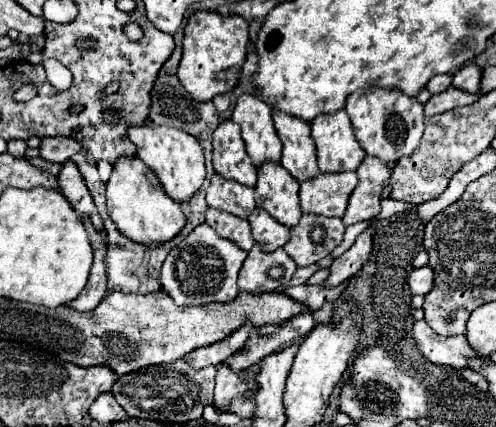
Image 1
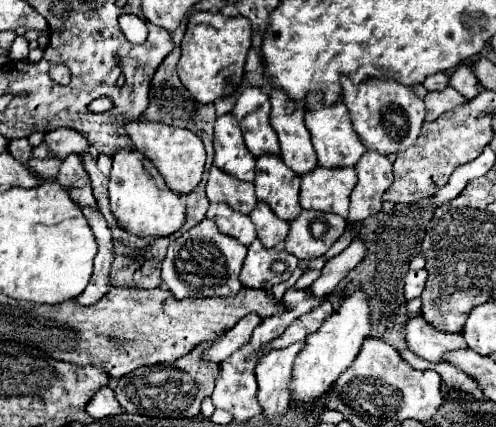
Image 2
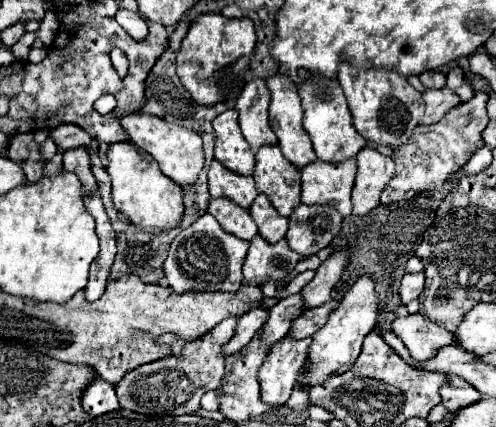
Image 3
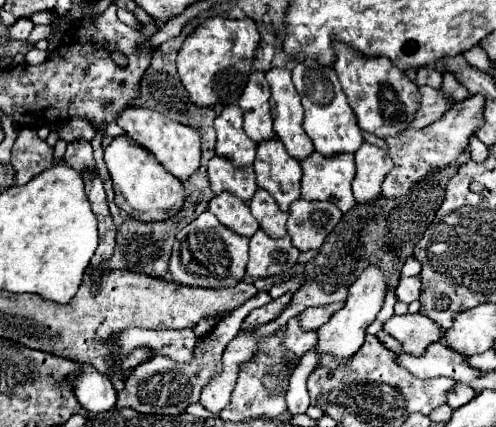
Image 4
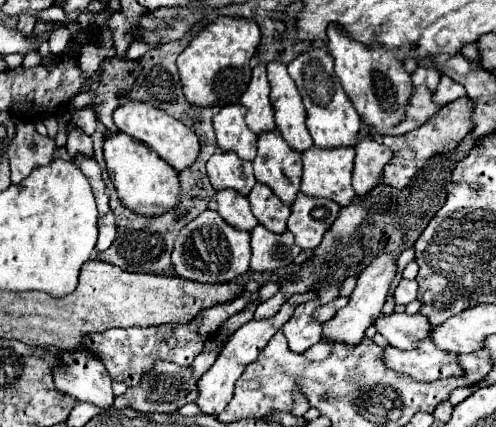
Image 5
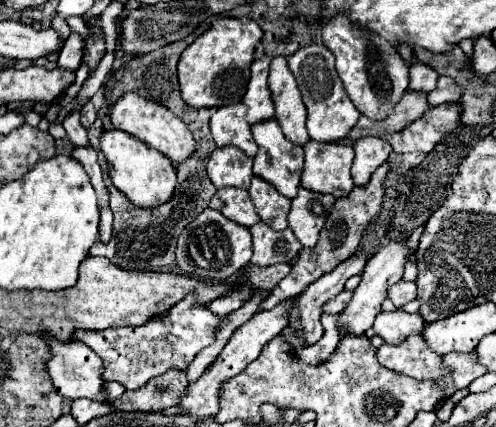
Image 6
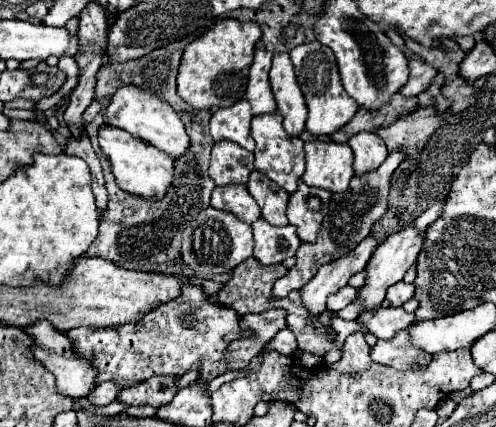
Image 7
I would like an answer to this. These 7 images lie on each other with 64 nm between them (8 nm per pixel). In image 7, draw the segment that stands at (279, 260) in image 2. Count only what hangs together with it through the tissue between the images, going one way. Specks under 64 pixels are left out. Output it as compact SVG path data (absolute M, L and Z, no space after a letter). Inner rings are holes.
M260 218L252 224L252 232L254 232L254 242L256 242L254 258L264 266L292 258L298 246L302 244L300 238L296 236L296 228L292 228L290 224L278 228Z

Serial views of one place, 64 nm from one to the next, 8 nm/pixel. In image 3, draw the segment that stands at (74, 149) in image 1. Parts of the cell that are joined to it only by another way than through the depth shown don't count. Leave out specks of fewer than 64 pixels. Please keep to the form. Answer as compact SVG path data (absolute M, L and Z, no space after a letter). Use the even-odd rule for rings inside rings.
M62 124L50 130L50 138L62 152L72 150L72 148L82 148L82 146L88 148L92 144L92 138L80 126L74 126L74 124Z

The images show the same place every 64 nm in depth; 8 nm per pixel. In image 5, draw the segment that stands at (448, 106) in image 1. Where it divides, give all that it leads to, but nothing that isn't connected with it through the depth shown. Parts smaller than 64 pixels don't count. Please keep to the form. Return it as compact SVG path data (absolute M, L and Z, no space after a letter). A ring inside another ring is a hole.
M418 86L418 88L414 90L412 100L410 100L410 106L408 106L408 110L406 110L406 120L404 120L404 124L398 124L398 126L394 126L394 128L388 128L388 130L384 130L384 134L394 134L394 136L398 136L398 134L410 132L410 130L422 126L424 122L428 122L428 120L442 108L442 106L438 106L438 104L432 100L432 96L434 96L432 90L428 90L426 86Z

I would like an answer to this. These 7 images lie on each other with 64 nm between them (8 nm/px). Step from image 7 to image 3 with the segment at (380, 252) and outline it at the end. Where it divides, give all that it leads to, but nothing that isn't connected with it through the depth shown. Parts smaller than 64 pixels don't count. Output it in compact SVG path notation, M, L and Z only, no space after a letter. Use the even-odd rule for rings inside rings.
M360 276L356 284L344 294L338 308L328 316L328 322L324 324L324 328L320 328L320 332L312 336L312 344L308 348L308 356L304 364L304 374L298 380L302 388L320 386L332 374L342 374L352 368L352 364L356 362L362 350L362 342L366 334L370 334L376 324L376 310L378 310L376 304L378 300L374 292L374 280L370 276Z

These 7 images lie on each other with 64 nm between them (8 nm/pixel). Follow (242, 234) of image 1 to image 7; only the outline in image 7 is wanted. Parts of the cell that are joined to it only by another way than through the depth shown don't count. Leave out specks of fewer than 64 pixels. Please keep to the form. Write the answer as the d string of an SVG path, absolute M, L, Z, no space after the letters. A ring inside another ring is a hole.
M240 184L238 186L218 186L212 194L210 206L230 212L246 224L252 224L254 220L260 218L260 208L256 200L250 196L246 186L240 186Z

